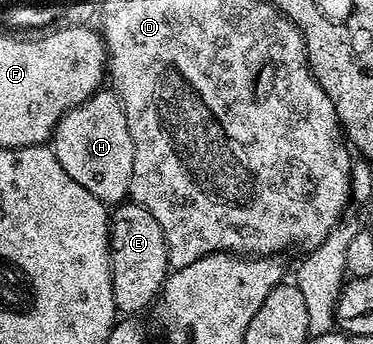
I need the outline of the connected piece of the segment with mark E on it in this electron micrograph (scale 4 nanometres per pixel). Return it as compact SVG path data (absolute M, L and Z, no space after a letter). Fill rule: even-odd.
M124 201L118 204L109 215L111 236L111 280L113 281L113 301L116 312L127 317L135 317L152 306L159 298L163 283L169 274L167 242L161 225L149 209L139 203Z

